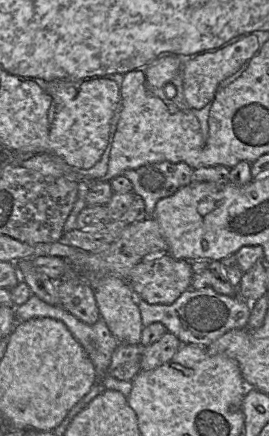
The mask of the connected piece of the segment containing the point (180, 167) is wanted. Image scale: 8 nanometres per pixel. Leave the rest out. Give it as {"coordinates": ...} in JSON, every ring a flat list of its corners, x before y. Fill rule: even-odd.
{"coordinates":[[163,161,126,170,123,175,131,181,133,185,132,193,143,198,147,218,153,217,156,204,160,199,174,194,178,189,192,182,192,172,193,169,184,162,171,163]]}

